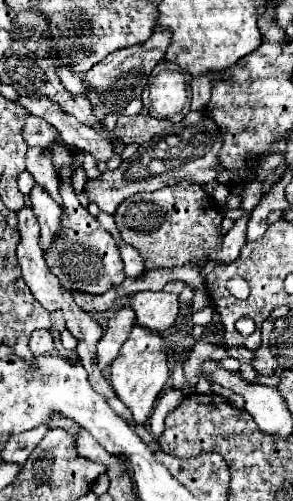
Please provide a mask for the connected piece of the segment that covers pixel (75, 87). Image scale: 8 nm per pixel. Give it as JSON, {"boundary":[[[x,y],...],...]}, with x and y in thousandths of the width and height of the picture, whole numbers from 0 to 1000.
{"boundary":[[[208,132],[201,152],[208,152],[215,172],[222,172],[242,188],[283,188],[283,192],[317,188],[311,180],[290,180],[290,172],[276,172],[276,156],[283,156],[283,148],[249,148],[229,132]]]}

